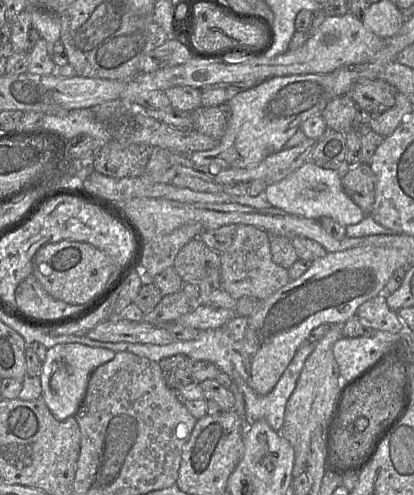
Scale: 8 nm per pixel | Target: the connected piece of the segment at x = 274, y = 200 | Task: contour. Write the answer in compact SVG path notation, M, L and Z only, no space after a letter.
M312 162L304 163L281 181L269 185L265 189L265 197L272 207L287 213L316 220L321 216L327 216L343 226L357 224L366 216L344 192L341 170L322 168Z

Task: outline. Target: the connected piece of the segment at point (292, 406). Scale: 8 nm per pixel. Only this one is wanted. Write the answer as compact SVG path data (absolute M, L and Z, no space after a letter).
M333 326L315 344L315 348L305 361L296 387L286 404L284 424L280 434L292 445L295 452L293 478L307 471L312 436L317 428L325 428L331 416L339 387L343 382L333 354L333 345L342 336L341 328Z

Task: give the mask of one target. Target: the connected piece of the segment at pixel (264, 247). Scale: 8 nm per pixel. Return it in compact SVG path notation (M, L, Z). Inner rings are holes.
M236 225L231 245L220 253L220 286L232 298L254 297L264 300L290 282L288 269L272 260L270 235L251 225Z

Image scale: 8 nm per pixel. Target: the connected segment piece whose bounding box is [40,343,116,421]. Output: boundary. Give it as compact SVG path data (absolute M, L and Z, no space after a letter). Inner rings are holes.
M79 343L58 344L47 349L40 374L42 399L57 420L63 421L75 416L85 398L91 374L115 355L112 350Z

